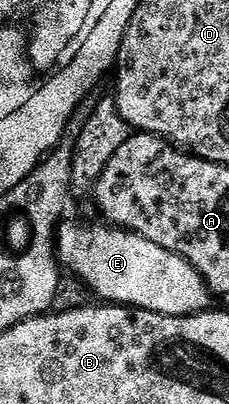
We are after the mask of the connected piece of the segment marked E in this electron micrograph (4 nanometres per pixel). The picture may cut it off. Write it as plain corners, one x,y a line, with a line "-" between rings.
70,220
61,223
57,231
56,237
56,251
60,264
68,271
68,269
76,276
78,276
96,295
100,296
108,304
123,307
139,308
142,311
164,314
168,317
188,317
195,316
197,313
209,311
212,304
212,293
206,284
203,276
192,266
186,259
180,258
179,255
172,254
170,250
164,250
163,247
157,246
156,243
143,236
136,235
134,232
127,232
125,229
111,228
106,224
80,224
78,222
70,222

